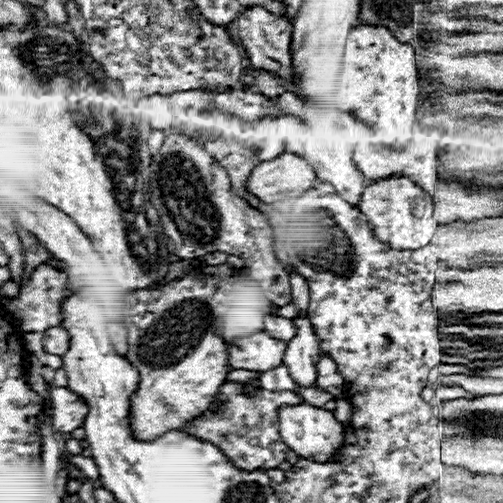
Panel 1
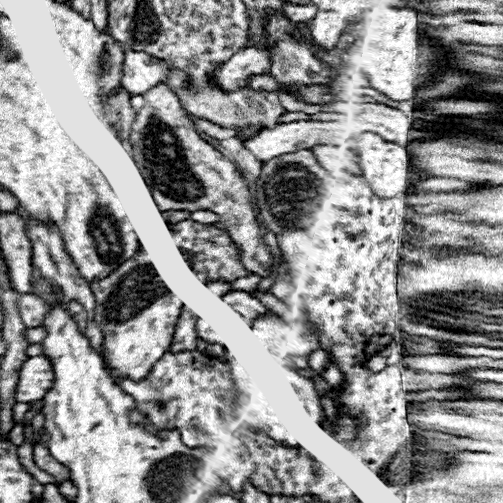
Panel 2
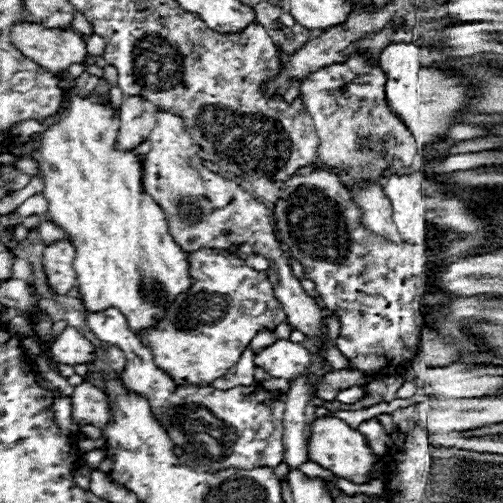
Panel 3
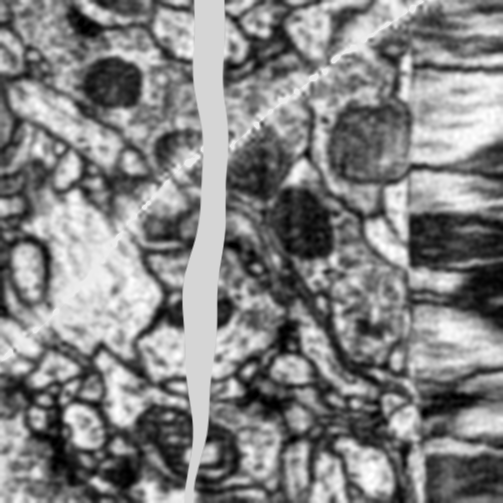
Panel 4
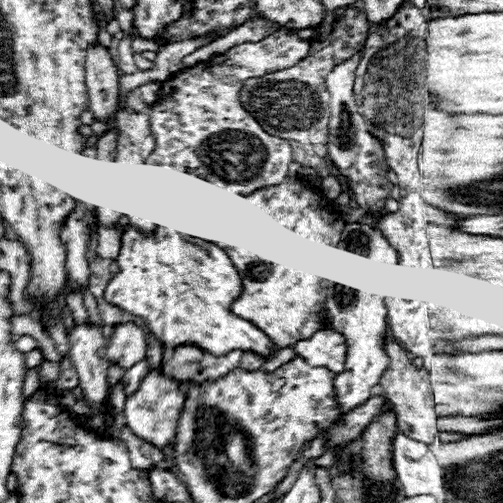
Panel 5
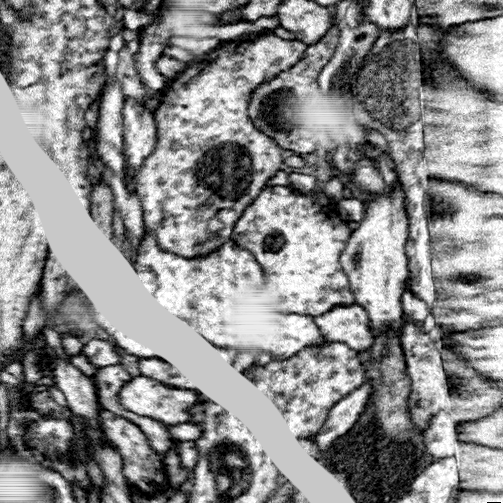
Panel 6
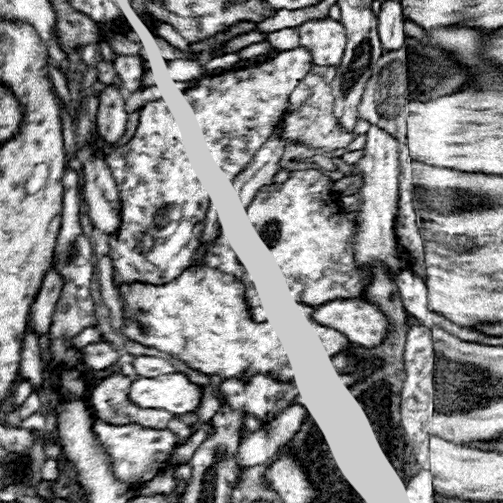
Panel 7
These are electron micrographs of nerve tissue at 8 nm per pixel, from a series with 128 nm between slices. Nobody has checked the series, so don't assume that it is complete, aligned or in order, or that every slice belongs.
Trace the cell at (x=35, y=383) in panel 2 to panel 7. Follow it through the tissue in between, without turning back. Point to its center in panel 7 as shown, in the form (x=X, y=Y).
(x=172, y=391)

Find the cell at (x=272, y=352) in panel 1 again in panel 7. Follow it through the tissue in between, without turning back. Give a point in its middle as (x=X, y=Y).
(x=364, y=324)

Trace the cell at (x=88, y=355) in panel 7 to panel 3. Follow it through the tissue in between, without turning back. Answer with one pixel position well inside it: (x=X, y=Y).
(x=72, y=349)

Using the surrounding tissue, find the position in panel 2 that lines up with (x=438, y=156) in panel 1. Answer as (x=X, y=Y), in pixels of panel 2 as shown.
(x=416, y=117)

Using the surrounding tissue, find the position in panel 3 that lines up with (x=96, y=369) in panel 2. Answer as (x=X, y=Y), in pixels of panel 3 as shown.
(x=137, y=398)

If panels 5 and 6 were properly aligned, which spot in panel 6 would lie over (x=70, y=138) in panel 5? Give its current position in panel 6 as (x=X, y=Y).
(x=67, y=157)

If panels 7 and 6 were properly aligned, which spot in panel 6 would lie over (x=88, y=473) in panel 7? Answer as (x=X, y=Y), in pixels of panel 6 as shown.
(x=103, y=457)

